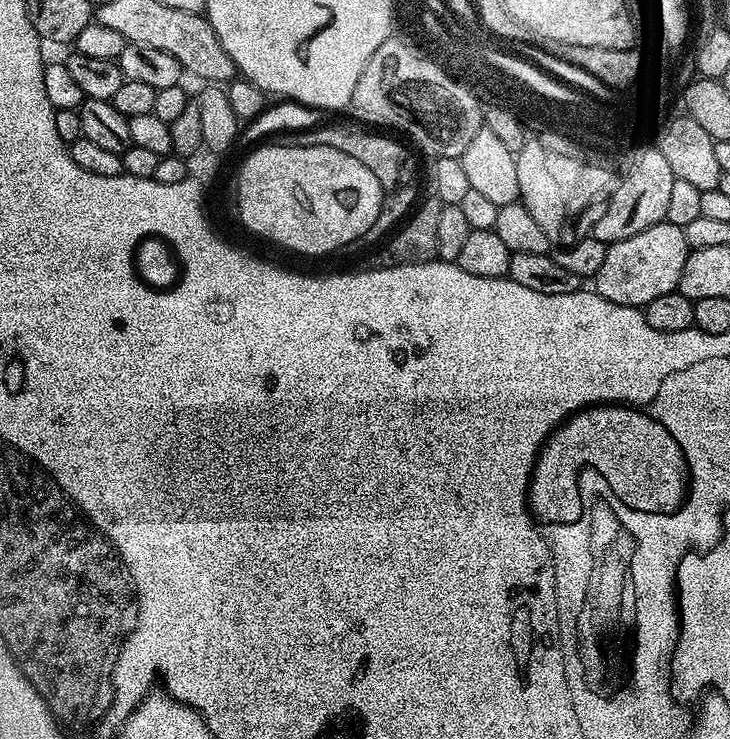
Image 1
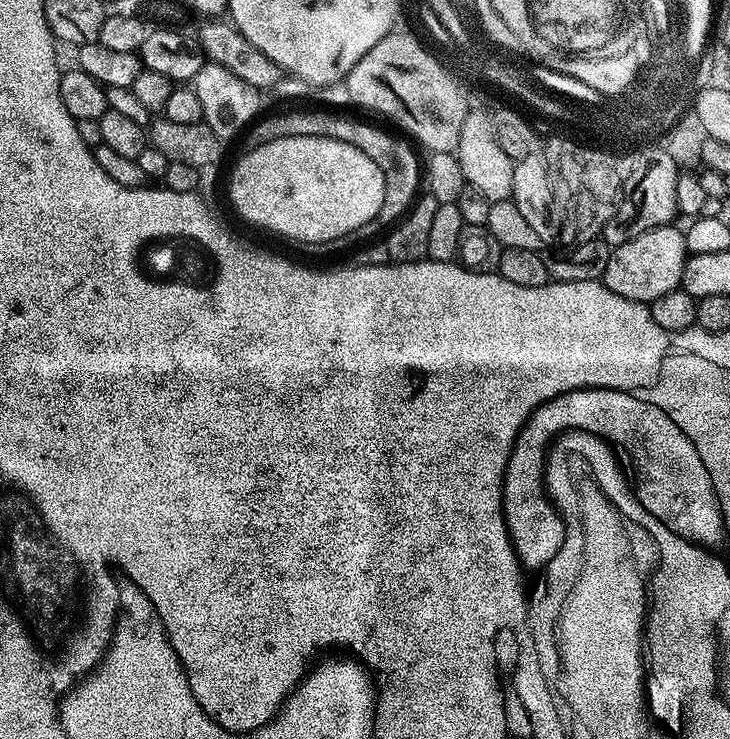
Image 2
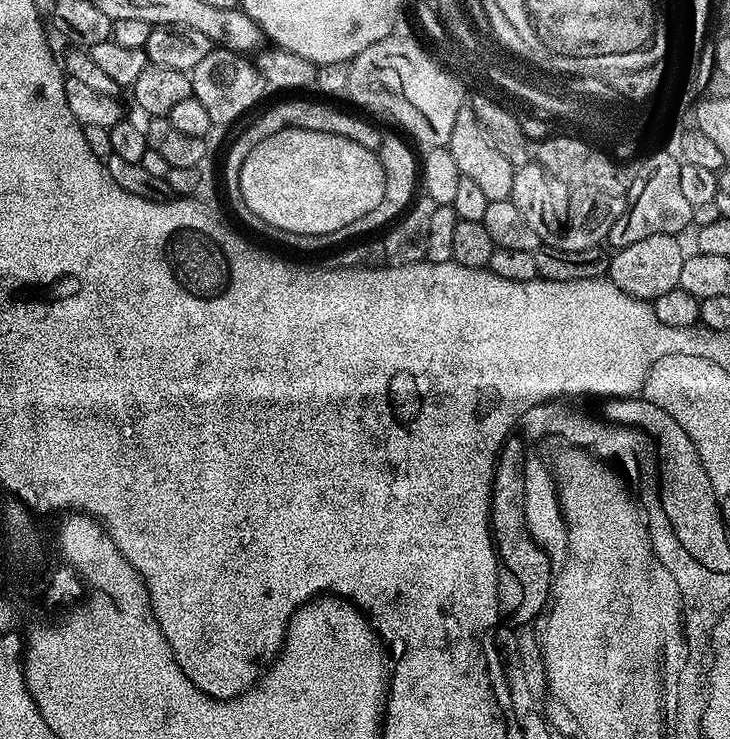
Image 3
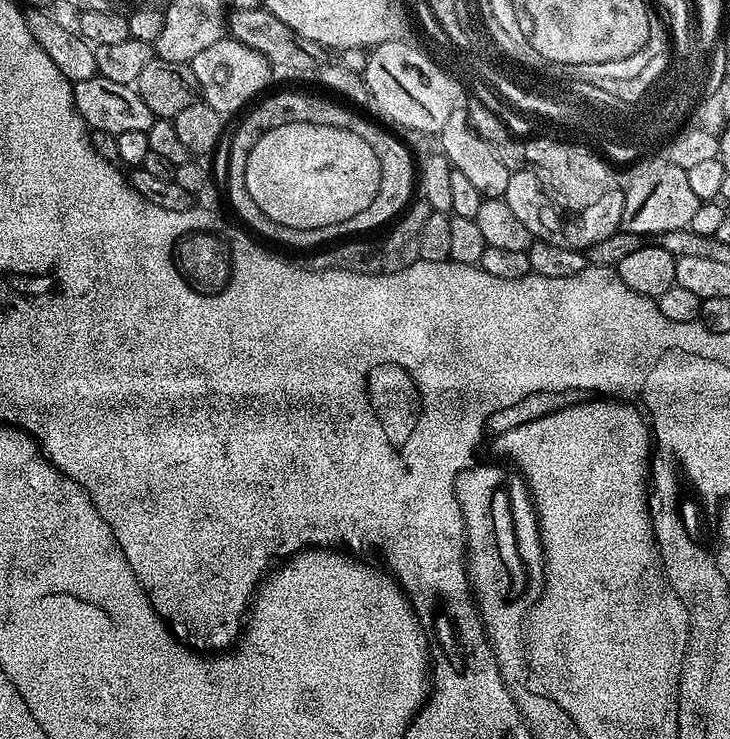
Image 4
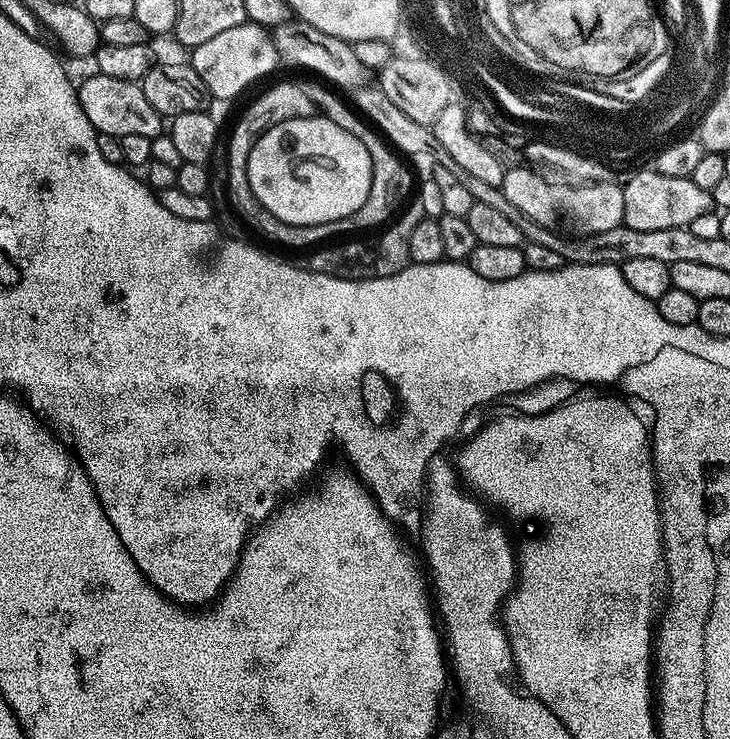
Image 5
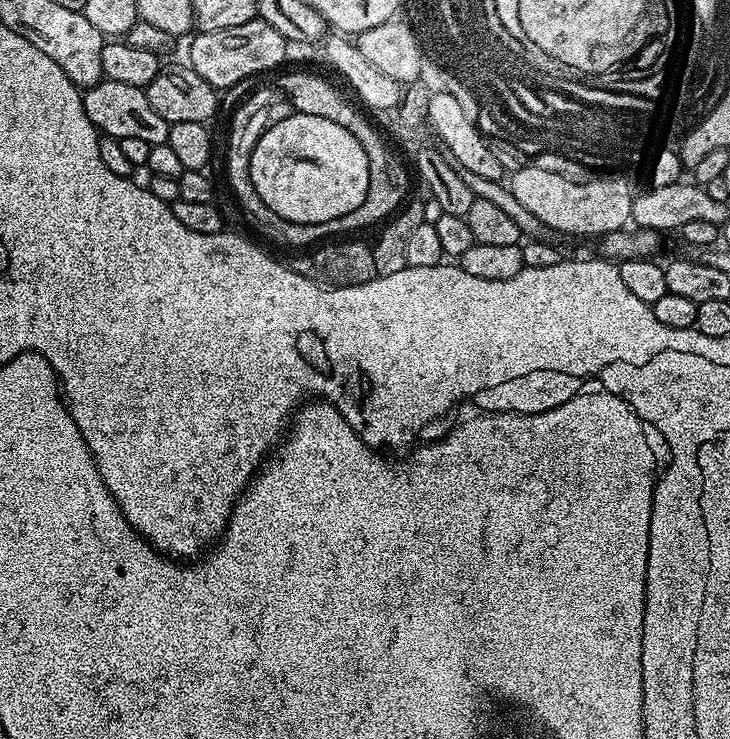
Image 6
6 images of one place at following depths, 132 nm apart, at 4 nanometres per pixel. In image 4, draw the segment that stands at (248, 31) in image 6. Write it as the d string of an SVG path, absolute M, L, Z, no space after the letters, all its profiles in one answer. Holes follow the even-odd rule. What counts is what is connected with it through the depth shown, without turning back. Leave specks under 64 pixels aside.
M221 38L218 42L214 42L214 46L202 50L202 54L198 54L198 58L192 60L191 66L203 103L221 114L236 112L243 104L251 105L272 80L271 64L265 56L231 38Z

